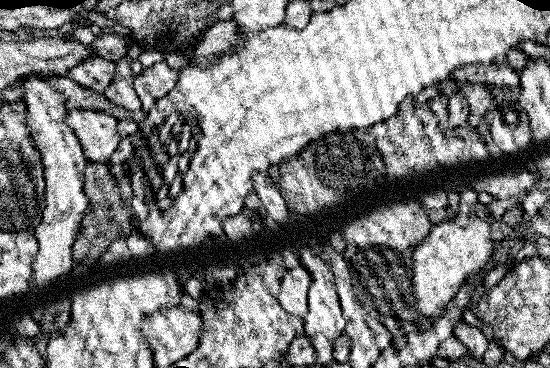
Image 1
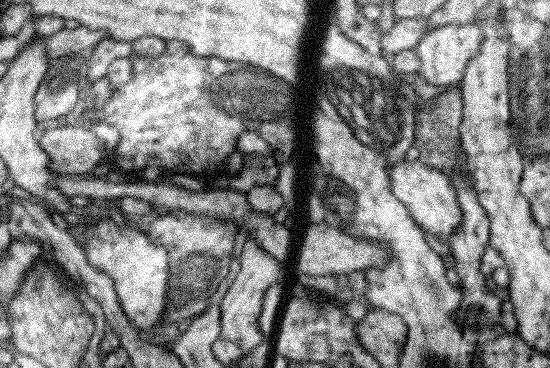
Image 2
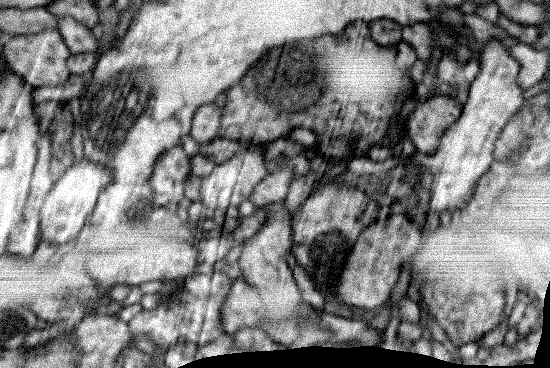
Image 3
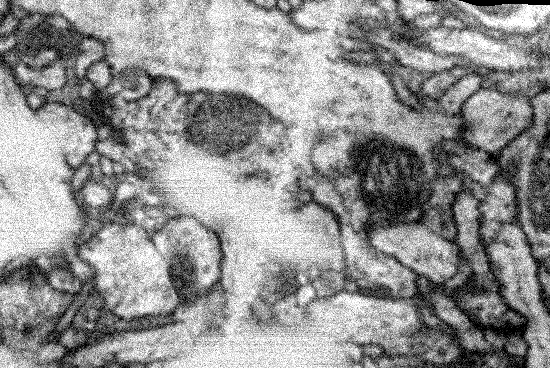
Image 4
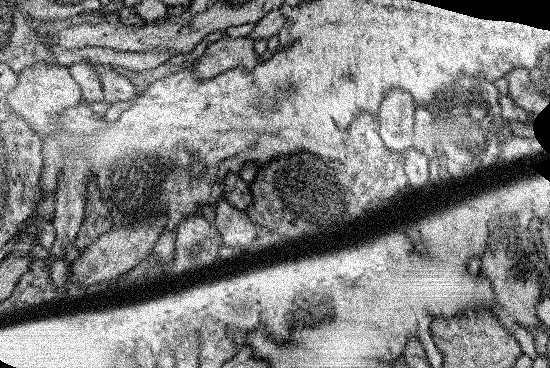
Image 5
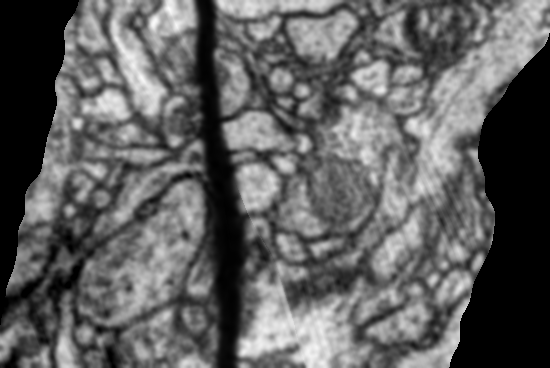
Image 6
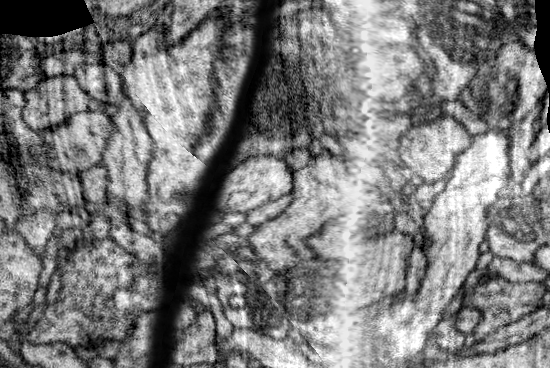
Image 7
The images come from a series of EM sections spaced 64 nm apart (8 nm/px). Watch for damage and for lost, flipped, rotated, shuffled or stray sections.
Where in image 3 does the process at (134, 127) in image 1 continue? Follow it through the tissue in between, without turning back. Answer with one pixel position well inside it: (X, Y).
(78, 64)

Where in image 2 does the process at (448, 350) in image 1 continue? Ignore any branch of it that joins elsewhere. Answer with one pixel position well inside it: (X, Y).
(116, 359)

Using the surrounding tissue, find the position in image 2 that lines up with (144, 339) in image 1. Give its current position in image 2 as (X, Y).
(402, 339)

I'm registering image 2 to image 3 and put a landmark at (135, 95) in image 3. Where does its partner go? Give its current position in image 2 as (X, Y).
(347, 97)

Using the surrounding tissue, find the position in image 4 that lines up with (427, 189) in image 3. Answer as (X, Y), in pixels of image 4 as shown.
(70, 200)

